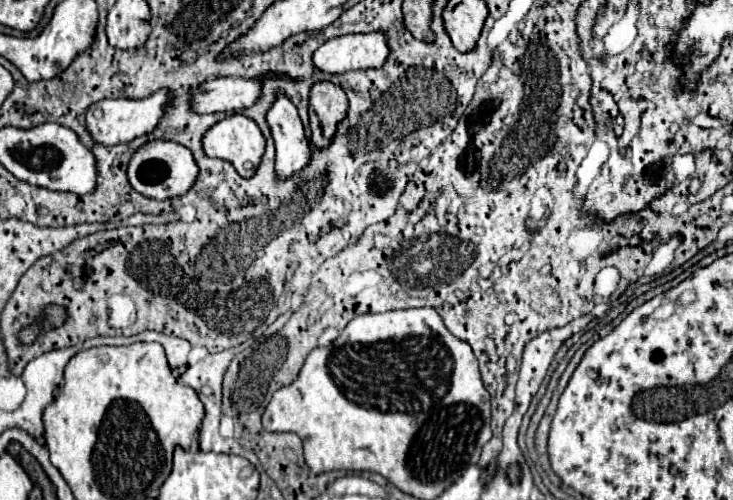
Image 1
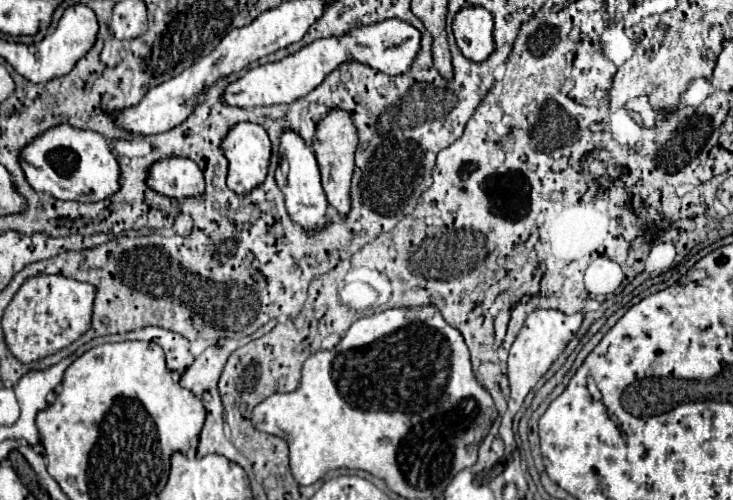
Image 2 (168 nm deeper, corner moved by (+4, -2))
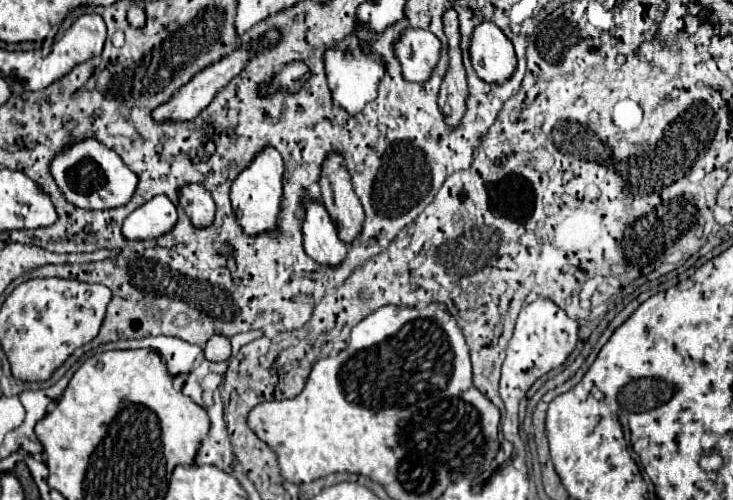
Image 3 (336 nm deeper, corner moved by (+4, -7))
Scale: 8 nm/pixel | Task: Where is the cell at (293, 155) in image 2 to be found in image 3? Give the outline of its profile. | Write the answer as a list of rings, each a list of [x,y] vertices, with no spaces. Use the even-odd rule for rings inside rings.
[[[308,197],[306,203],[306,217],[304,217],[304,249],[310,259],[318,265],[326,267],[340,267],[348,249],[338,239],[336,227],[332,225],[326,209],[322,203]]]

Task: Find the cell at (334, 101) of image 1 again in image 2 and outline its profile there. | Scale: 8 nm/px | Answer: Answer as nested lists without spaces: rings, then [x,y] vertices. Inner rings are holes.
[[[332,108],[318,124],[316,124],[316,134],[312,138],[312,150],[320,166],[322,174],[322,188],[326,192],[328,202],[340,212],[340,216],[348,214],[350,208],[350,178],[354,170],[354,150],[358,144],[358,134],[352,118],[348,112],[340,108]]]

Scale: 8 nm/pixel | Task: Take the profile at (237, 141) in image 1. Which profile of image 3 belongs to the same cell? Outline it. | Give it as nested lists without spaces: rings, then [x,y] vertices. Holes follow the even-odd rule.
[[[268,147],[232,183],[230,199],[232,199],[234,215],[246,235],[262,235],[268,231],[270,233],[278,231],[278,217],[282,211],[282,175],[284,175],[282,157],[276,149]]]

